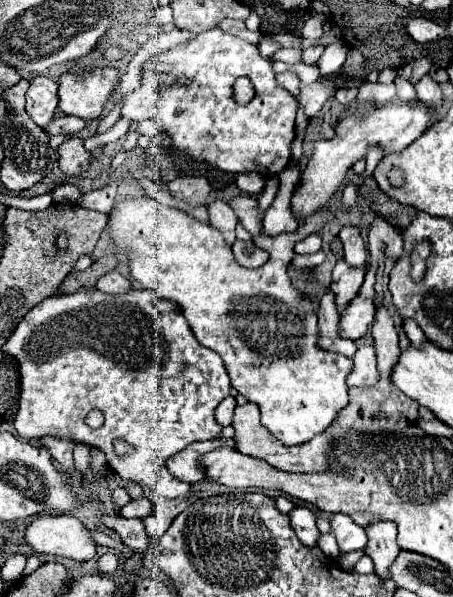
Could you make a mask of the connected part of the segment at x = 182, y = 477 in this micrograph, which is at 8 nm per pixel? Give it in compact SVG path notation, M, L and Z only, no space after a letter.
M210 440L210 442L194 442L186 446L186 450L180 450L178 454L170 456L166 460L166 468L170 474L186 484L196 484L202 480L202 470L198 470L198 458L218 446L234 446L234 440Z

